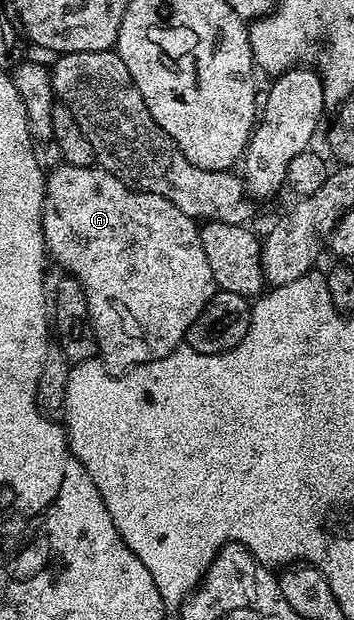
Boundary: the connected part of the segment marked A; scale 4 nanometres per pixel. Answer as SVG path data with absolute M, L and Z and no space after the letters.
M59 164L55 171L46 175L47 194L43 198L43 240L45 250L64 266L64 271L71 273L85 288L85 296L91 313L91 323L97 336L99 345L98 359L110 374L116 376L127 373L134 366L140 366L153 360L161 360L169 356L186 339L189 324L197 320L201 308L216 292L216 284L213 280L213 272L209 268L209 260L205 256L205 248L201 248L199 239L199 226L196 219L191 218L181 208L177 208L169 200L165 200L159 194L140 194L124 184L112 171L99 164L89 166L69 166Z

